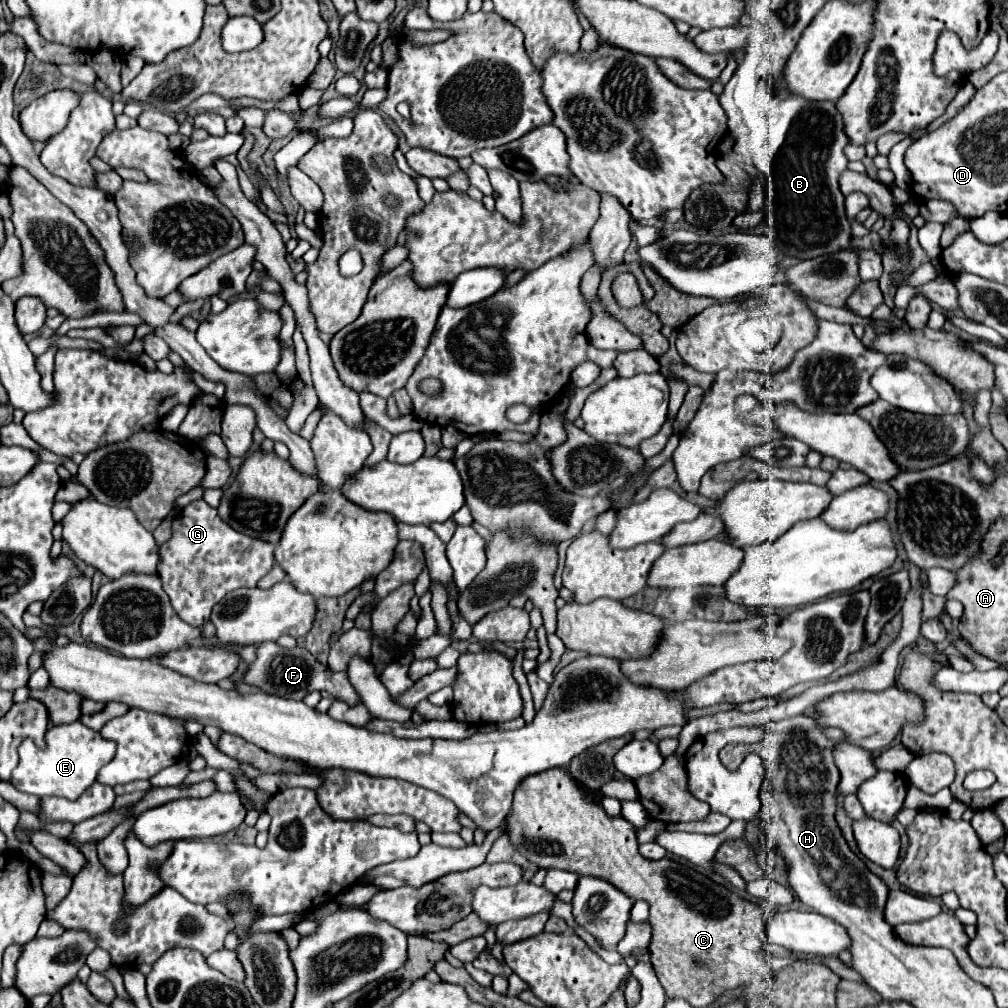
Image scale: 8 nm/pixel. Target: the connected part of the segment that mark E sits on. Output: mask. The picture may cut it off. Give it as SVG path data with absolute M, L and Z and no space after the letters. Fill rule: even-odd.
M80 720L70 724L52 724L44 736L46 748L38 748L32 740L24 740L18 748L20 764L12 772L10 784L26 794L34 796L62 796L76 800L88 786L96 782L98 770L108 764L116 752L116 742L104 740L100 732L84 726ZM56 792L56 794L48 794Z

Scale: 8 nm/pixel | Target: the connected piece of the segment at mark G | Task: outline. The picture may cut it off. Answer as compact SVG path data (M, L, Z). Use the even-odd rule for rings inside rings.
M196 500L196 502L188 504L174 518L174 522L172 522L172 536L170 536L168 542L164 542L160 546L160 556L162 556L162 562L160 562L160 568L158 568L158 576L162 580L162 588L168 594L174 612L184 622L188 622L192 626L202 626L210 618L212 608L228 592L232 592L236 588L244 588L244 586L246 588L256 586L258 580L262 576L266 576L270 572L270 568L274 566L274 546L272 544L262 542L262 540L252 540L250 536L244 536L244 534L236 532L204 500Z

